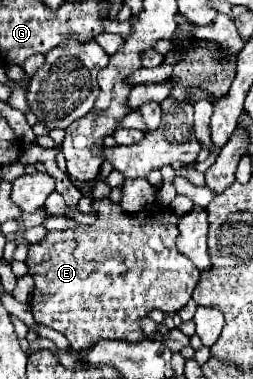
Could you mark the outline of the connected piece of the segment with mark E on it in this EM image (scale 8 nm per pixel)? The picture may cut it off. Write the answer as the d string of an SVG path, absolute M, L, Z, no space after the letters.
M108 197L104 199L92 199L92 211L96 215L96 221L92 225L76 225L74 229L66 229L66 231L48 231L46 237L40 241L40 243L34 243L34 245L28 245L28 259L24 261L28 265L28 271L32 273L34 277L34 293L32 293L32 301L30 301L30 311L34 315L34 321L38 325L46 325L50 329L56 329L60 333L66 335L66 339L70 341L72 349L82 353L82 351L88 351L94 343L102 341L102 339L110 339L110 341L130 341L130 343L138 343L144 339L144 333L142 333L142 325L140 321L144 317L148 317L148 313L152 309L158 309L158 311L164 311L164 313L176 313L180 311L180 307L184 307L188 303L188 299L192 297L192 291L200 279L200 271L194 267L194 263L190 263L190 259L186 259L178 249L176 249L176 237L178 237L178 215L174 215L174 211L170 207L164 207L164 205L148 205L146 209L142 211L136 211L136 213L126 213L118 203L112 203Z

